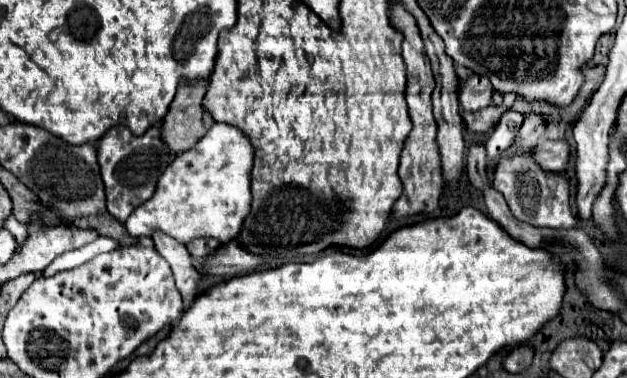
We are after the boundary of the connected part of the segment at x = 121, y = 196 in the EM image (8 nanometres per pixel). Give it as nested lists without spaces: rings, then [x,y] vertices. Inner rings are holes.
[[[116,126],[104,134],[98,142],[98,162],[102,170],[102,180],[106,186],[106,198],[108,198],[108,212],[118,220],[126,222],[126,218],[132,214],[132,210],[140,204],[144,204],[148,198],[152,198],[158,176],[168,168],[168,164],[176,158],[172,150],[168,150],[168,144],[164,142],[160,134],[160,126],[152,126],[146,134],[134,136],[124,126]]]

